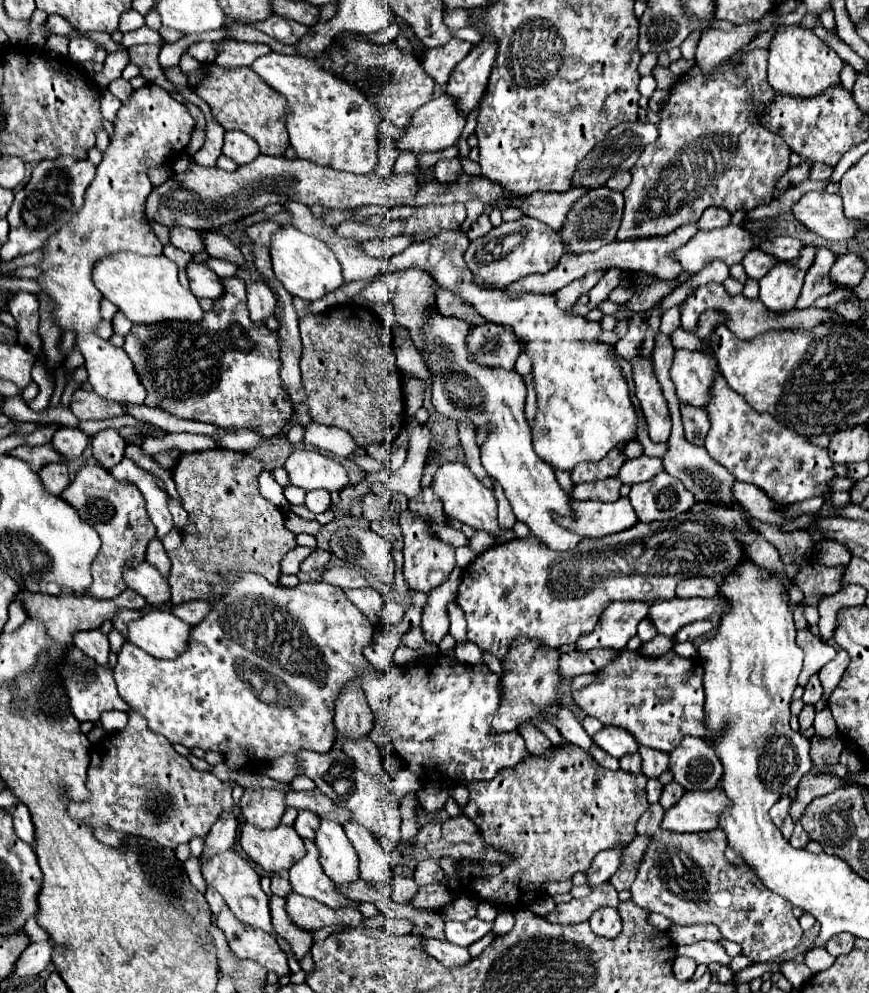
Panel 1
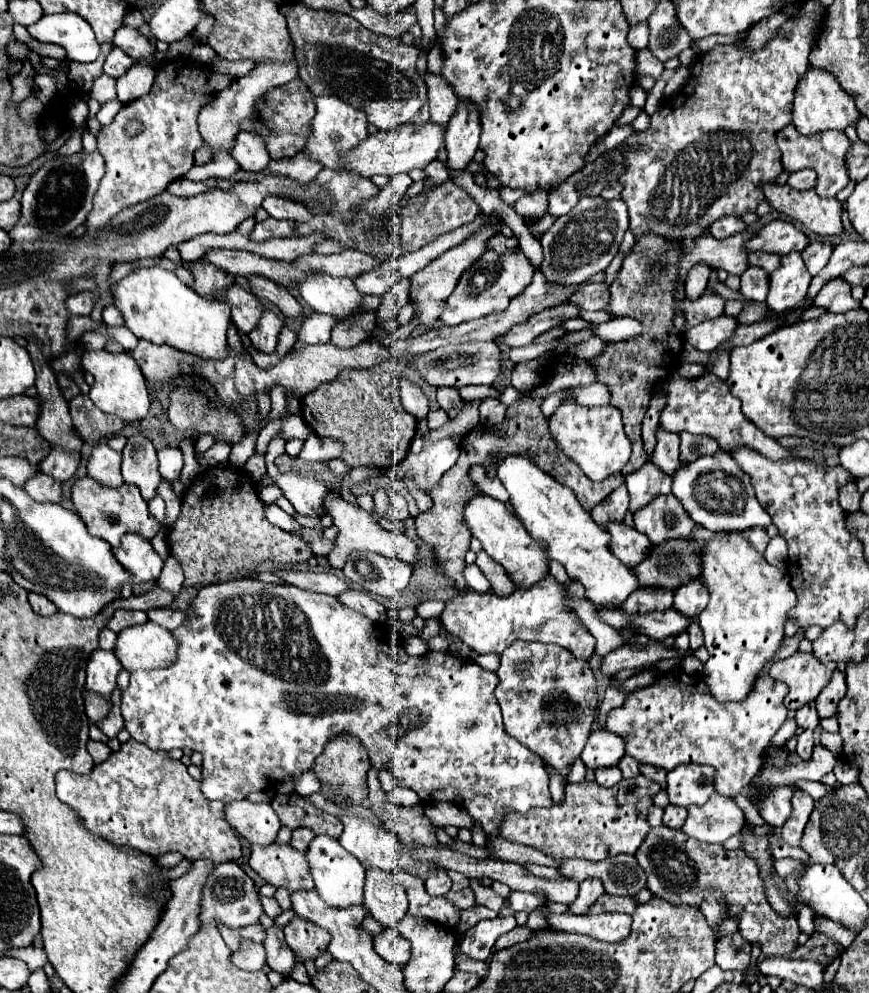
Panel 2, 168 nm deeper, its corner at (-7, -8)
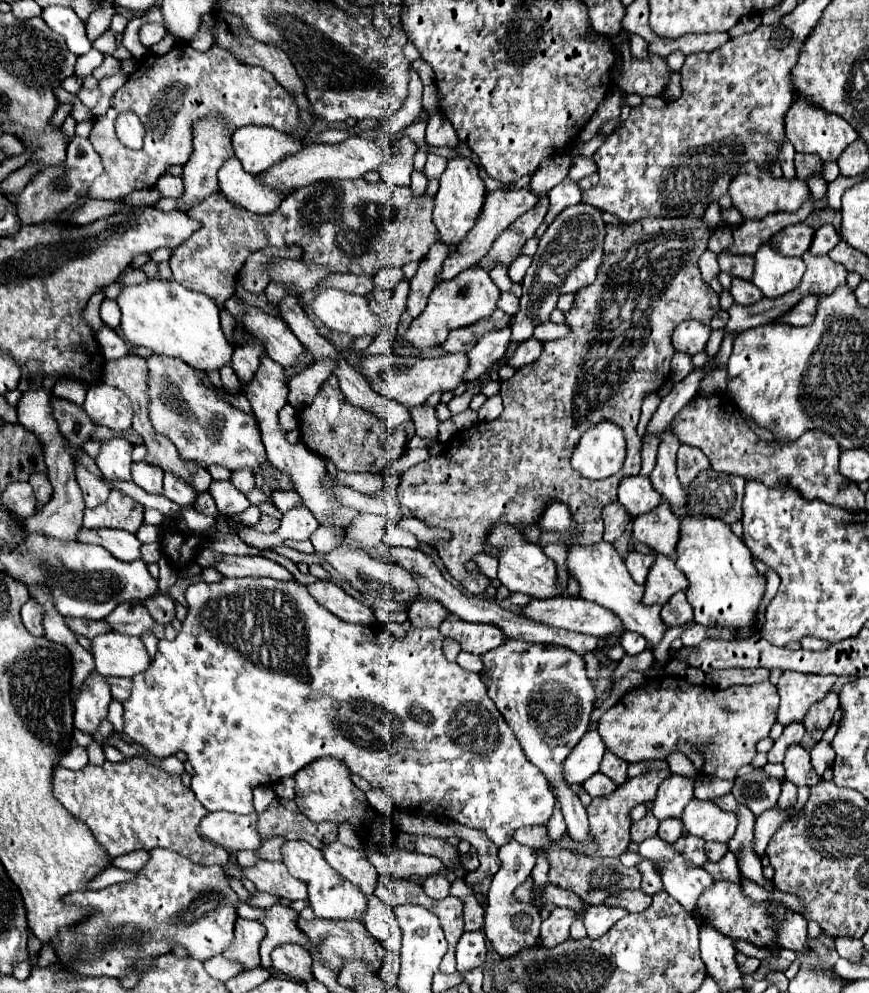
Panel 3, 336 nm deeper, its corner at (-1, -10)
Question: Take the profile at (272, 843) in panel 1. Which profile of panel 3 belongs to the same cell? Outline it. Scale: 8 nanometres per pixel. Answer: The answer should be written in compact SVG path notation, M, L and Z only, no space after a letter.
M259 860L255 866L245 868L243 876L249 878L257 890L285 900L307 900L305 882L293 878L283 862Z

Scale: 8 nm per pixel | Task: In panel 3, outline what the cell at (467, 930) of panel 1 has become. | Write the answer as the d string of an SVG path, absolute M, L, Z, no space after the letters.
M467 932L467 944L465 944L465 934L459 938L457 942L457 970L461 974L473 970L473 968L481 968L485 962L485 934L479 932Z

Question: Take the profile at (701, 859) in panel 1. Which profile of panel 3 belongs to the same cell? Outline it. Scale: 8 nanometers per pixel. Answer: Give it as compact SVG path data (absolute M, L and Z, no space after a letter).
M685 836L685 838L679 838L673 846L693 864L693 866L703 866L707 862L707 856L705 856L705 850L703 850L703 840L697 838L697 836Z

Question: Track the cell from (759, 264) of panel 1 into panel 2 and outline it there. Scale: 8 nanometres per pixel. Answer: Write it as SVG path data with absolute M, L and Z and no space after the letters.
M749 266L743 274L741 274L741 294L747 300L765 300L769 292L769 274L763 272L763 268L755 268Z

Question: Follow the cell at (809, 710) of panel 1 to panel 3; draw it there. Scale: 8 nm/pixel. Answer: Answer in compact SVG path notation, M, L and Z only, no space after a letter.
M791 746L785 754L783 766L787 770L785 778L789 782L793 782L795 786L815 786L817 782L821 782L821 776L813 770L811 760L809 760L809 752L803 746Z

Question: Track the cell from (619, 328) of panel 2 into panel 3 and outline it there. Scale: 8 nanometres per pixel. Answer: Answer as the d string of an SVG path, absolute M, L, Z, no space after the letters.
M543 322L541 328L535 330L535 338L537 340L557 340L557 338L563 338L567 336L571 330L565 326L565 324L553 324L553 322Z

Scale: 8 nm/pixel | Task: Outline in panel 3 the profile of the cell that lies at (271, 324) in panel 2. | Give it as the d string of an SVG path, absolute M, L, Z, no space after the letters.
M251 342L247 346L241 346L239 350L235 350L233 354L233 362L231 368L235 370L237 378L241 384L249 384L259 368L259 356L263 354L263 344L261 342Z

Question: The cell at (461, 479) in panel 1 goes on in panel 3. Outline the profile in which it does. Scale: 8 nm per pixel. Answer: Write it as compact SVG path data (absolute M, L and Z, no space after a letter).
M499 524L493 528L493 532L489 534L489 542L501 548L499 554L499 580L501 584L509 590L509 592L523 592L531 598L537 600L547 600L553 596L559 596L561 590L557 586L557 566L551 558L547 558L543 554L543 550L537 544L529 544L521 538L521 534L517 530L513 530L513 526L505 526Z

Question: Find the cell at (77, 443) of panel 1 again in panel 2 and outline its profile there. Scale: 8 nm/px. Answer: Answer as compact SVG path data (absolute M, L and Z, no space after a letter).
M53 446L49 456L41 462L41 472L53 476L59 482L65 482L65 480L69 480L75 474L79 462L81 462L81 454L79 452L67 452L63 448L55 448Z

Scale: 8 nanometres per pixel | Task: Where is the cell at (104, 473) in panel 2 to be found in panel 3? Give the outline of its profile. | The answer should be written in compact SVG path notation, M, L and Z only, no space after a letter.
M77 464L77 482L81 486L83 500L85 500L87 508L95 508L95 506L103 504L111 492L105 482L101 482L95 474L87 472L81 464Z

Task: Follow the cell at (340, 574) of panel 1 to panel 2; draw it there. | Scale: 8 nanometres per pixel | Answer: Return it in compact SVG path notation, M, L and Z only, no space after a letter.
M279 570L275 572L279 578L283 578L287 584L305 588L305 590L315 590L321 594L329 594L329 596L339 596L341 592L349 590L351 586L335 576L335 574L327 574L327 572L295 572L295 570Z

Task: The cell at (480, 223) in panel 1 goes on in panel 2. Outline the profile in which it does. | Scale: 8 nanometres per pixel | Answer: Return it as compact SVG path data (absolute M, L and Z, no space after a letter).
M495 234L491 236L491 240L487 240L487 248L493 248L495 252L505 252L507 248L513 247L514 241L518 241L515 236L507 238L503 234Z

